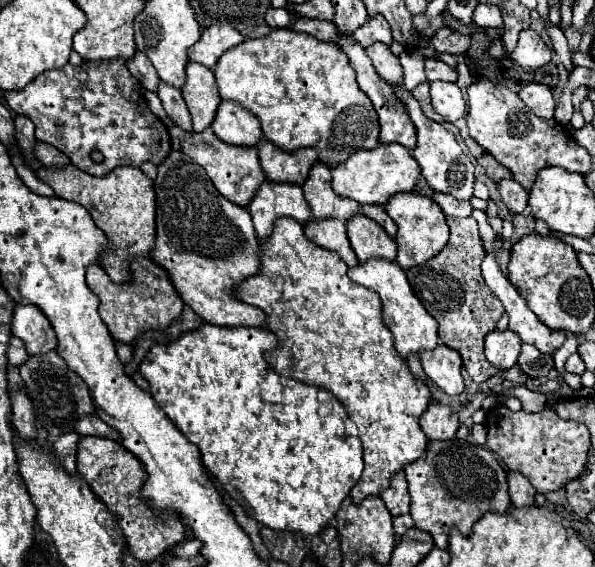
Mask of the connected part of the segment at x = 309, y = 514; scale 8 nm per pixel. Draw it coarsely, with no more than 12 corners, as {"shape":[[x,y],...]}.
{"shape":[[205,324],[139,370],[247,516],[319,536],[363,474],[267,328]]}

